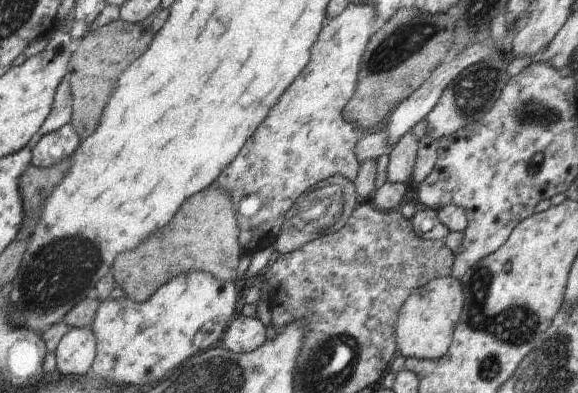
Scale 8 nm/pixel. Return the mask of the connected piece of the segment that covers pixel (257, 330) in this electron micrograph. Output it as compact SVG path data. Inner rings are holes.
M240 315L229 324L221 339L222 346L230 352L254 352L266 342L266 327L258 316Z

